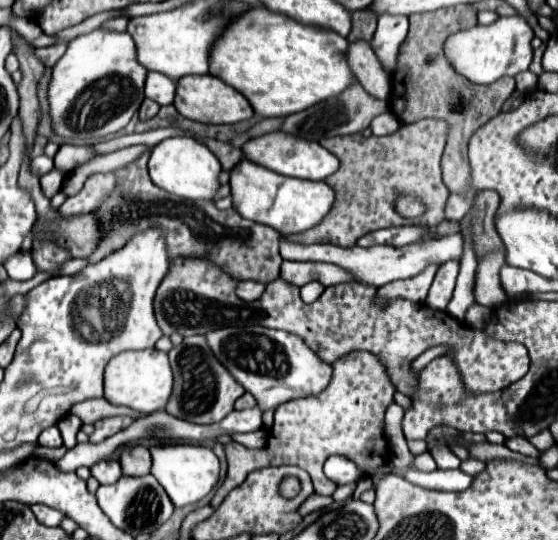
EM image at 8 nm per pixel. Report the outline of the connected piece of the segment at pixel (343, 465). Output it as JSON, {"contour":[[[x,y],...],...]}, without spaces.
{"contour":[[[334,455],[328,457],[324,463],[324,473],[336,483],[336,485],[346,485],[346,483],[356,483],[360,481],[364,475],[360,475],[362,471],[358,469],[358,465],[342,455]]]}

